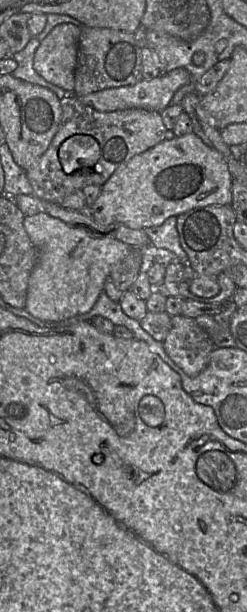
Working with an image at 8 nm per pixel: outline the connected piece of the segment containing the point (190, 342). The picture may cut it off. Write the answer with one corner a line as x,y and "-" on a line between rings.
183,315
171,316
171,329
162,343
169,358
190,377
208,365
215,348
196,320

